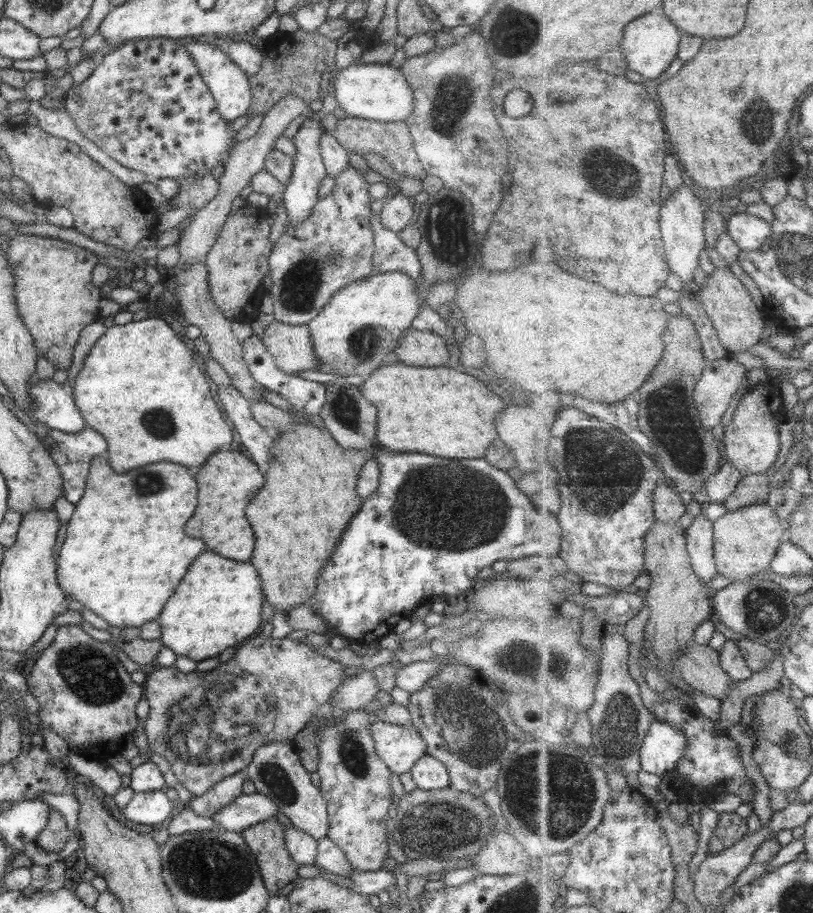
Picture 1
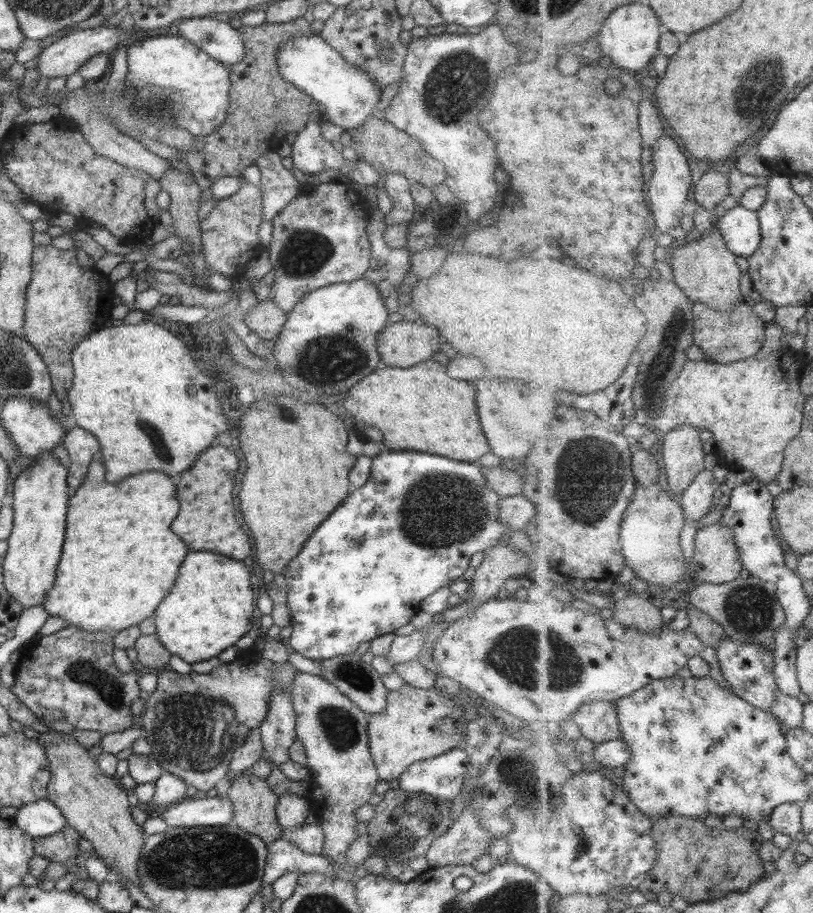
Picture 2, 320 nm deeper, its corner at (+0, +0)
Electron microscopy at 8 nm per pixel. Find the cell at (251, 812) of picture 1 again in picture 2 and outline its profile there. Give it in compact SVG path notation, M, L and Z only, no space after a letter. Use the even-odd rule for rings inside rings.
M213 793L201 800L184 798L167 807L161 814L161 820L167 827L215 828L232 822L232 805L227 798Z

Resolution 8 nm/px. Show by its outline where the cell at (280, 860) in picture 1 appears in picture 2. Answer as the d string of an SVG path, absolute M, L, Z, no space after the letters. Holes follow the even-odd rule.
M251 769L242 770L238 775L232 776L228 782L227 798L232 805L232 822L243 832L251 836L261 838L263 843L269 844L281 837L282 830L276 822L275 804L278 796L275 796L265 780L259 779L251 773Z

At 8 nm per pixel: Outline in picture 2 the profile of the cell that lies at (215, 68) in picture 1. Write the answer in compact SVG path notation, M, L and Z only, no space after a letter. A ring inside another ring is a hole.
M149 36L136 40L126 51L126 68L124 83L120 94L128 100L135 117L163 117L173 119L174 126L187 130L195 137L211 134L225 120L228 104L229 72L228 67L207 56L192 42L173 36Z

